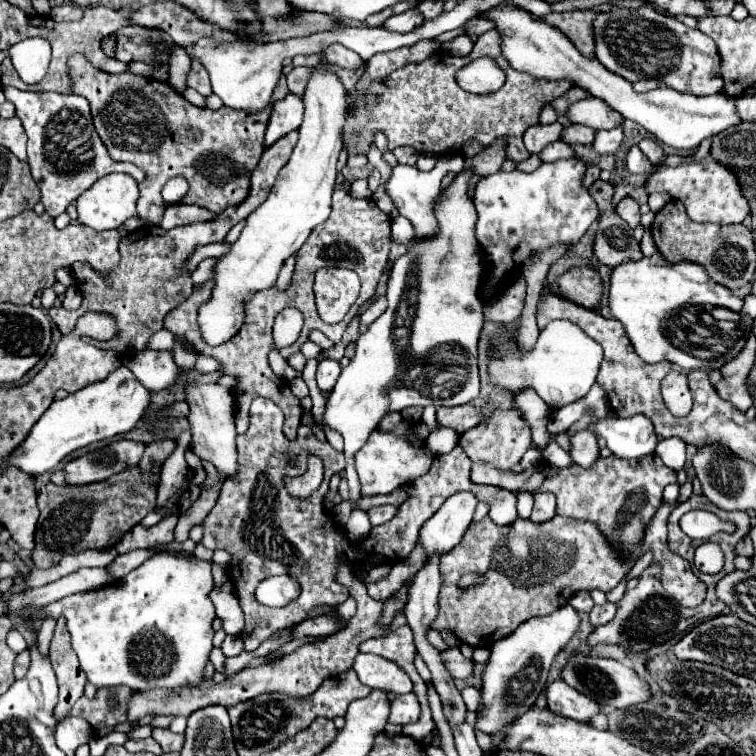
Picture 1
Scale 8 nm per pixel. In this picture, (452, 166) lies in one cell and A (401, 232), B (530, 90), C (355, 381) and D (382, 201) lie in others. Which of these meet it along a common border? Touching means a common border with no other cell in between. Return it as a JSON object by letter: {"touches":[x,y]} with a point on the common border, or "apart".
{"A":{"touches":[411,223]},"B":{"touches":[454,153]},"C":{"touches":[435,218]},"D":{"touches":[390,198]}}

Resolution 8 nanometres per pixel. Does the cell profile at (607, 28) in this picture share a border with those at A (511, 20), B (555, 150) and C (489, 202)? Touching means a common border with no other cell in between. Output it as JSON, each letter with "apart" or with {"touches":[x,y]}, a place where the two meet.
{"A":{"touches":[688,92]},"B":"apart","C":"apart"}

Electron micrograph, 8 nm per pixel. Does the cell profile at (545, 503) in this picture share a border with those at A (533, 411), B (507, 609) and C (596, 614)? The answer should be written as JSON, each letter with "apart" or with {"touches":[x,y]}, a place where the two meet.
{"A":"apart","B":{"touches":[541,522]},"C":"apart"}

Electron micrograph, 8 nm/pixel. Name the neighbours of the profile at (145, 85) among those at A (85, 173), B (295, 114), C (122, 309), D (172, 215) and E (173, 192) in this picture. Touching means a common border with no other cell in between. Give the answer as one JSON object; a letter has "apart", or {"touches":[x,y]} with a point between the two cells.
{"A":{"touches":[103,141]},"B":{"touches":[266,126]},"C":{"touches":[249,185]},"D":{"touches":[199,206]},"E":{"touches":[167,182]}}

